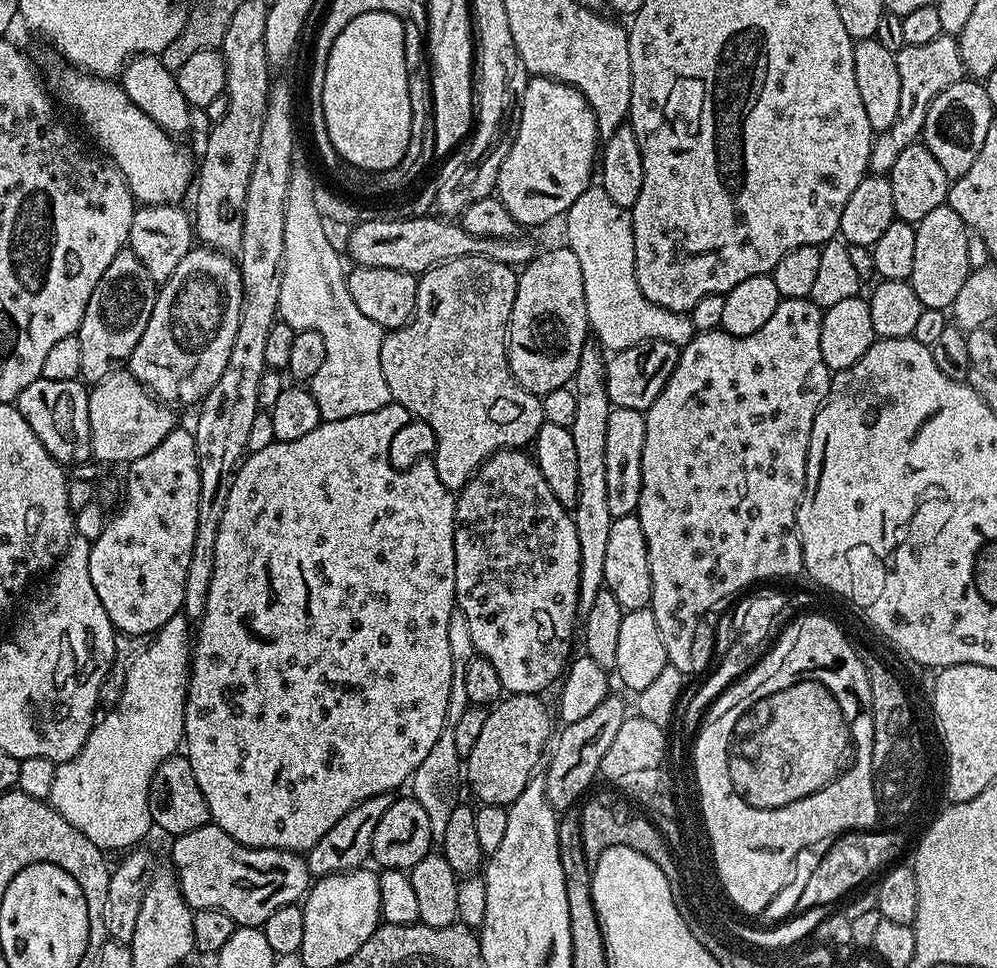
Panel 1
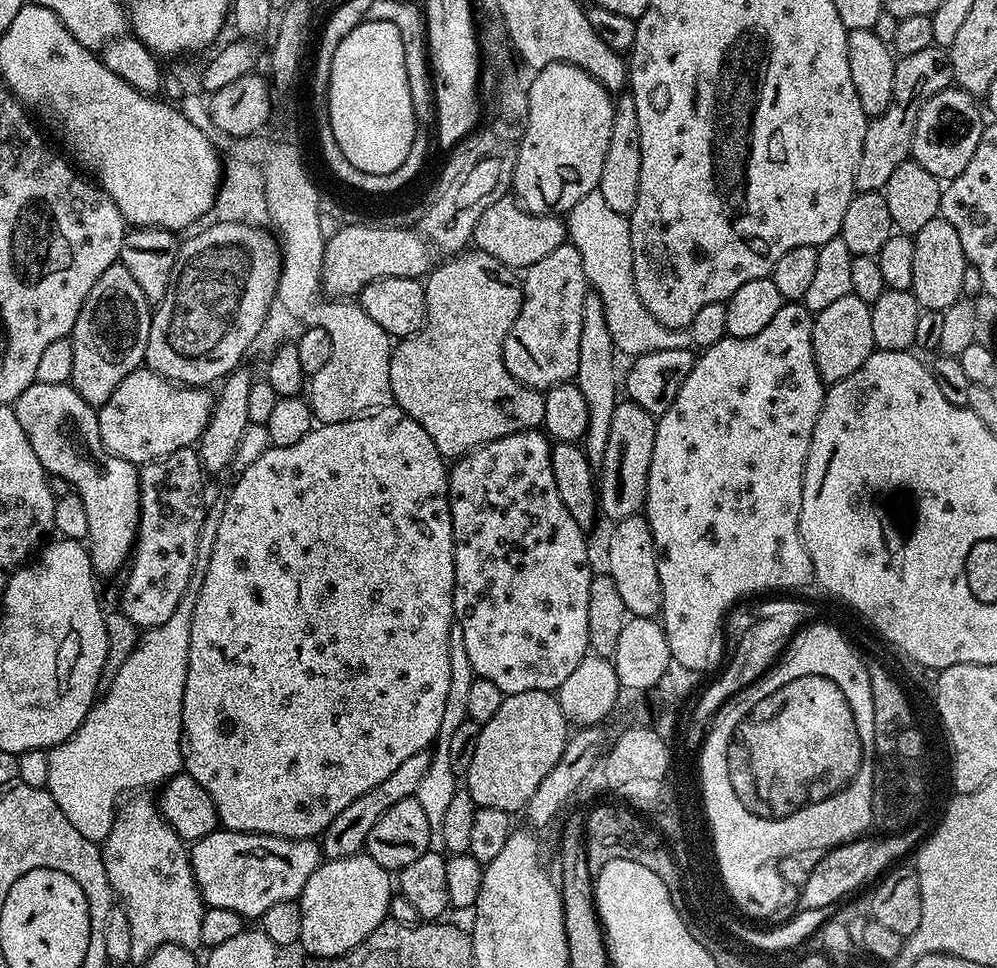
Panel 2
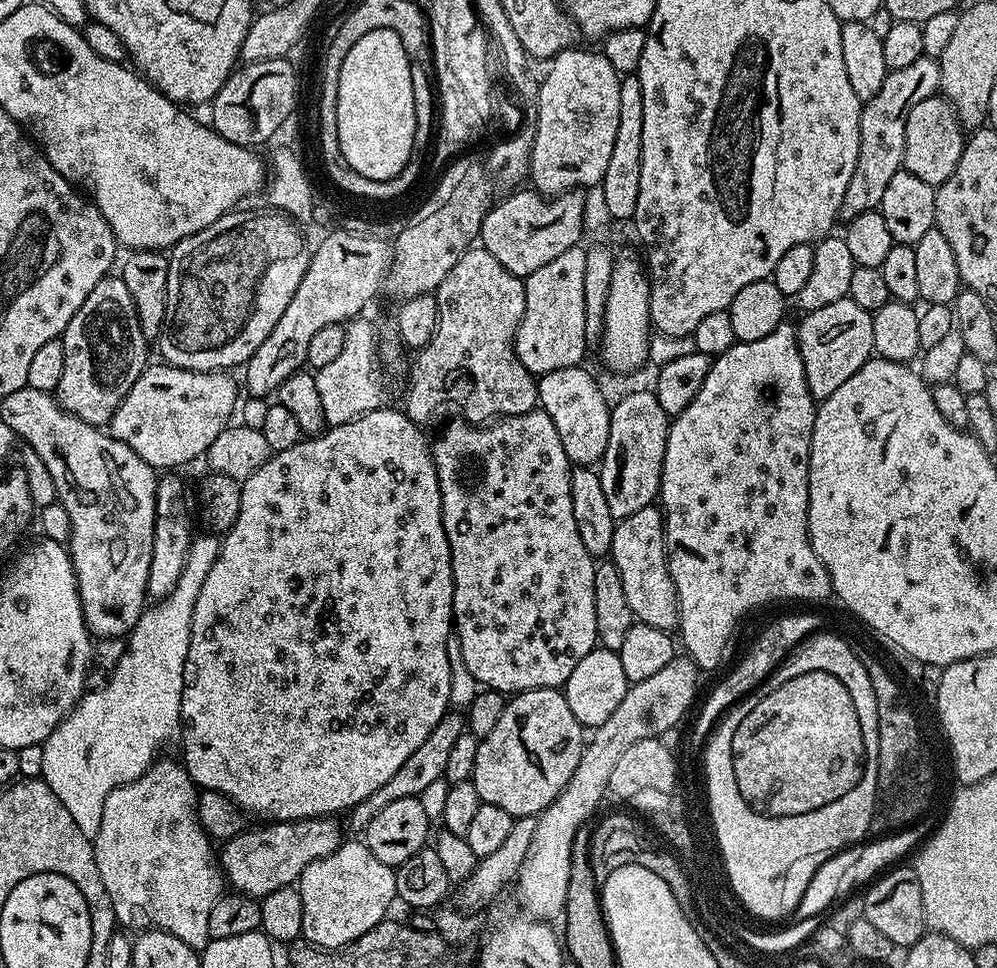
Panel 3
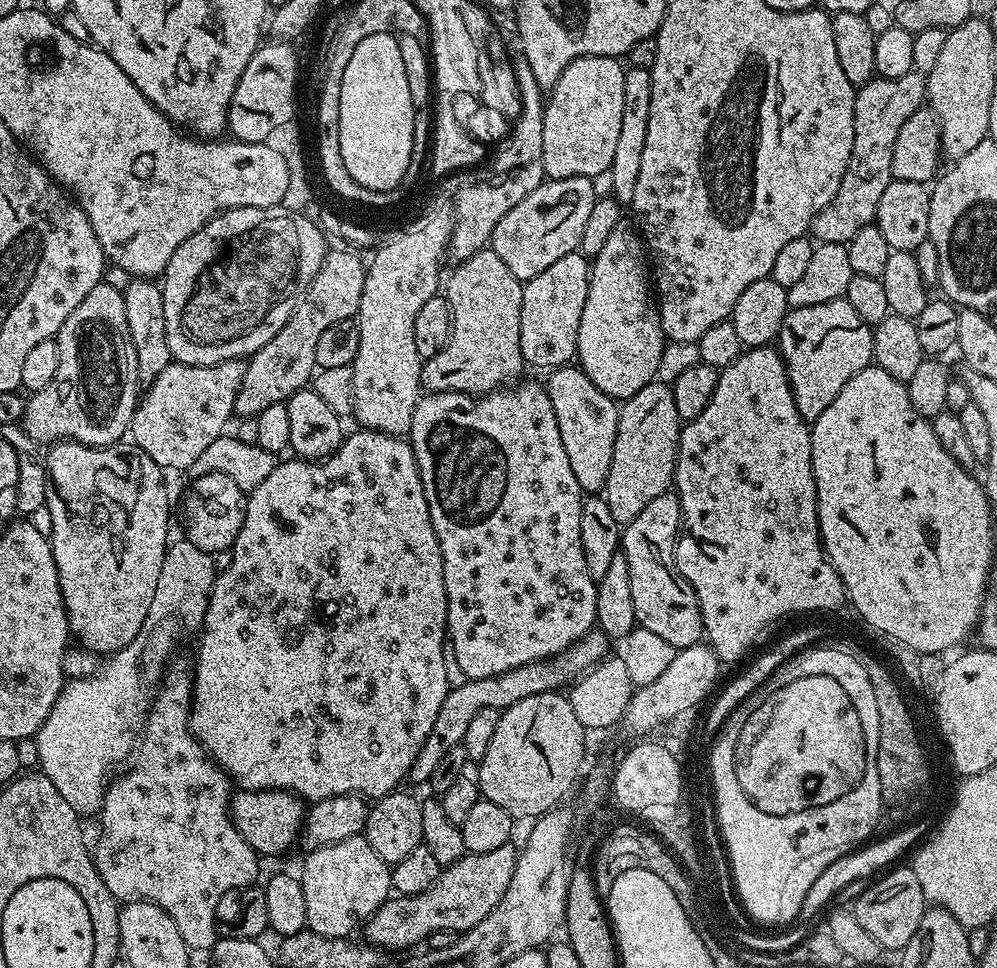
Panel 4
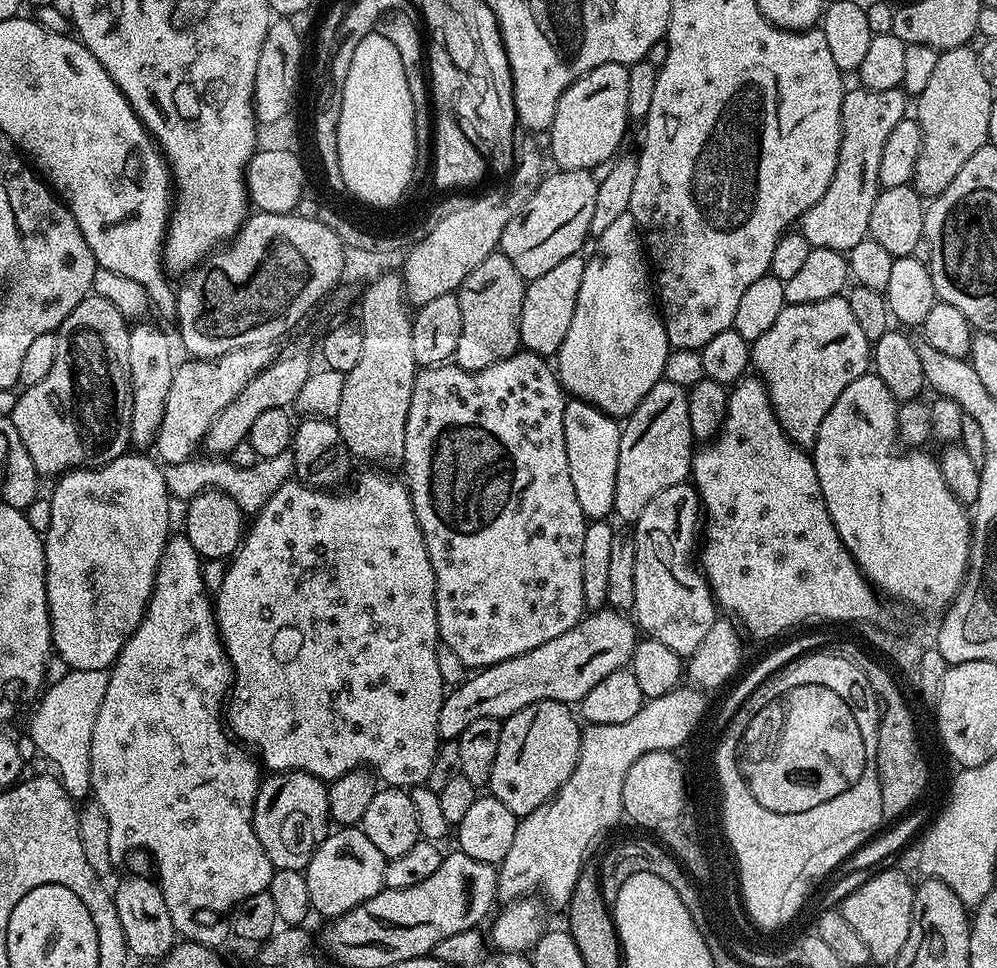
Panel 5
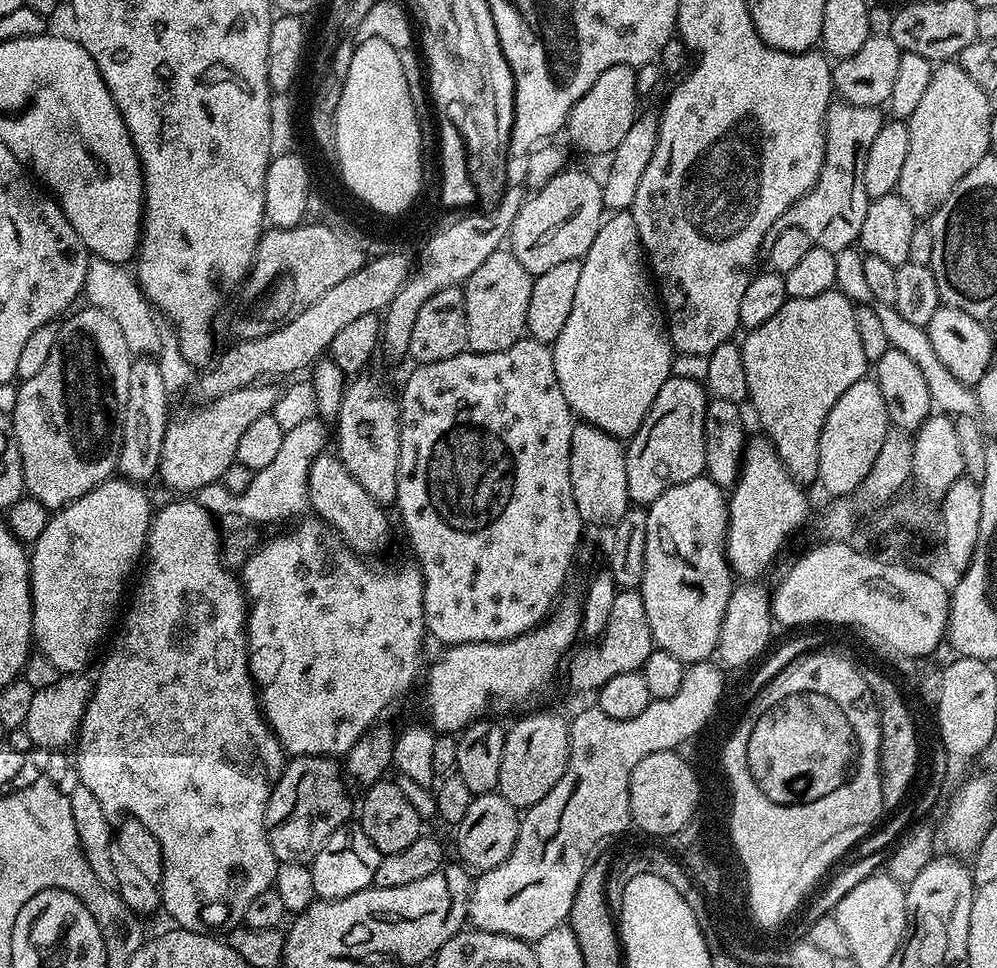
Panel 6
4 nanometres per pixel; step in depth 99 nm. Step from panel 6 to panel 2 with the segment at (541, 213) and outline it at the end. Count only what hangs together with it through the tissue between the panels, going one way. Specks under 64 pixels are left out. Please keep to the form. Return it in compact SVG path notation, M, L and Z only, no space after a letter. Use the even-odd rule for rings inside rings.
M512 198L494 202L494 206L490 206L490 210L486 210L486 214L482 214L482 218L478 218L478 226L474 226L472 235L472 244L479 251L498 258L498 262L502 262L513 270L526 270L534 262L542 262L542 258L546 258L546 254L550 254L550 250L558 250L558 246L565 243L565 240L566 224L560 216L539 216L528 212L524 209L523 204Z

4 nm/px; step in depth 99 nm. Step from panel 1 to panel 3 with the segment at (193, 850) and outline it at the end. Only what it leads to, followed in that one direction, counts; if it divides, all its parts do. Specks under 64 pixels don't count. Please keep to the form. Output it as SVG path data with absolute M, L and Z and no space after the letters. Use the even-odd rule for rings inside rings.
M315 816L305 820L281 820L268 822L265 828L239 832L232 840L223 845L218 852L218 867L223 879L228 880L237 892L246 896L262 898L274 890L295 885L302 870L326 854L334 854L342 843L339 819L331 816Z

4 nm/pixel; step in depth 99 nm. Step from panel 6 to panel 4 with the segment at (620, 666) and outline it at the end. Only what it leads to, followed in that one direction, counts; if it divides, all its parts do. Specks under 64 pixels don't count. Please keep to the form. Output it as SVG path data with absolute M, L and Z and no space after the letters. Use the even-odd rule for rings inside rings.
M593 630L587 632L578 642L570 645L565 652L547 660L535 660L532 664L518 666L501 676L494 678L482 678L481 680L468 680L462 686L449 688L442 706L438 709L438 719L434 721L434 727L426 742L422 742L422 750L418 752L418 758L414 760L414 766L408 771L408 780L411 783L427 785L432 779L434 769L438 767L438 761L446 755L450 746L461 743L466 734L466 726L474 714L479 714L487 708L505 709L514 706L514 702L522 702L522 698L530 698L530 694L542 694L543 692L555 692L571 685L580 679L584 673L589 672L595 664L601 664L609 655L610 641L603 632Z

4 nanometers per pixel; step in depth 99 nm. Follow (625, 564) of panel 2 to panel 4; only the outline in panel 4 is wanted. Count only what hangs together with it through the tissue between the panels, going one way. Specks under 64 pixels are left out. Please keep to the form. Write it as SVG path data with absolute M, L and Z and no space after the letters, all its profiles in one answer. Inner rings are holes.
M672 490L654 498L638 518L622 528L622 551L630 566L630 595L634 598L636 623L659 634L677 650L701 643L704 634L698 598L676 565L676 542L681 532L680 499Z

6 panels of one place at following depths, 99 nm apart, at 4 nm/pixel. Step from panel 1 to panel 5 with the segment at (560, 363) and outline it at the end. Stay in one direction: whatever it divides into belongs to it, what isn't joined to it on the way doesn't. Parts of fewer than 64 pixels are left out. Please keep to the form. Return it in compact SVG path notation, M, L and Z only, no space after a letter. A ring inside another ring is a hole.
M577 254L558 262L558 266L551 268L547 274L542 274L542 278L527 281L520 315L520 343L523 351L533 352L545 358L555 357L559 352L566 338L566 330L570 330L570 322L574 318L574 306L578 306L578 289L582 286L585 263L585 257Z

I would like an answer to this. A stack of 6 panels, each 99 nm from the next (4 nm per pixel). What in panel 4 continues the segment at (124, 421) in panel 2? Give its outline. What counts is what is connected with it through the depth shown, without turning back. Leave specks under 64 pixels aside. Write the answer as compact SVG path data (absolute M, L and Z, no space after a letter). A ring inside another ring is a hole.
M243 359L224 360L221 364L211 364L210 366L190 366L189 364L170 363L164 367L162 374L158 374L158 378L154 378L147 385L146 391L139 397L136 405L136 413L132 415L132 426L130 429L131 443L142 449L146 454L150 454L152 461L157 464L161 470L169 470L168 468L184 468L191 469L194 462L198 462L198 454L202 454L202 450L206 450L206 446L210 446L210 442L214 442L219 436L225 435L228 419L233 419L234 402L238 398L238 386L242 386L242 374L246 374L249 365Z

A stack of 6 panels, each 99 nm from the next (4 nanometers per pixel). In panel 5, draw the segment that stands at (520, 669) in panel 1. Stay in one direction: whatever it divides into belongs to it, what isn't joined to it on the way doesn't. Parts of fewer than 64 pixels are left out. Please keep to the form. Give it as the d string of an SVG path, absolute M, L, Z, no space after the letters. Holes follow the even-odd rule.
M517 350L513 356L502 358L490 366L486 366L477 372L468 372L464 368L456 367L455 363L449 362L434 368L420 368L414 378L414 394L410 394L410 414L406 418L406 450L404 451L404 463L402 465L403 479L408 486L408 493L414 506L414 514L418 518L418 526L422 530L422 538L426 542L426 554L430 554L430 566L434 566L434 582L436 583L436 617L438 618L438 630L440 639L458 658L462 658L465 669L479 670L489 668L498 662L506 662L515 656L524 656L530 650L542 646L542 642L550 642L550 638L558 638L558 634L566 634L585 615L584 595L582 594L582 534L586 534L588 524L582 508L578 506L578 499L574 494L573 483L570 482L569 467L567 465L566 437L563 434L563 412L566 403L566 393L560 387L560 378L556 375L555 367L545 357Z

